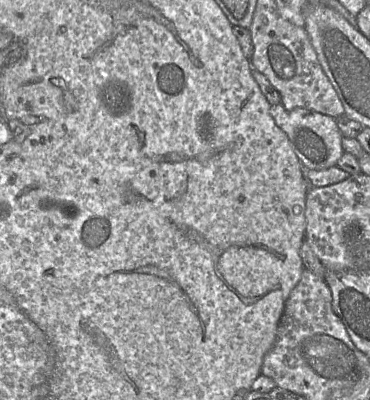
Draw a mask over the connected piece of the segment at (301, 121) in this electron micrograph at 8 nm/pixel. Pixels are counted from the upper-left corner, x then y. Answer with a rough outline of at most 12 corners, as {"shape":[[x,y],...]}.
{"shape":[[271,105],[303,169],[337,165],[345,152],[334,117]]}

